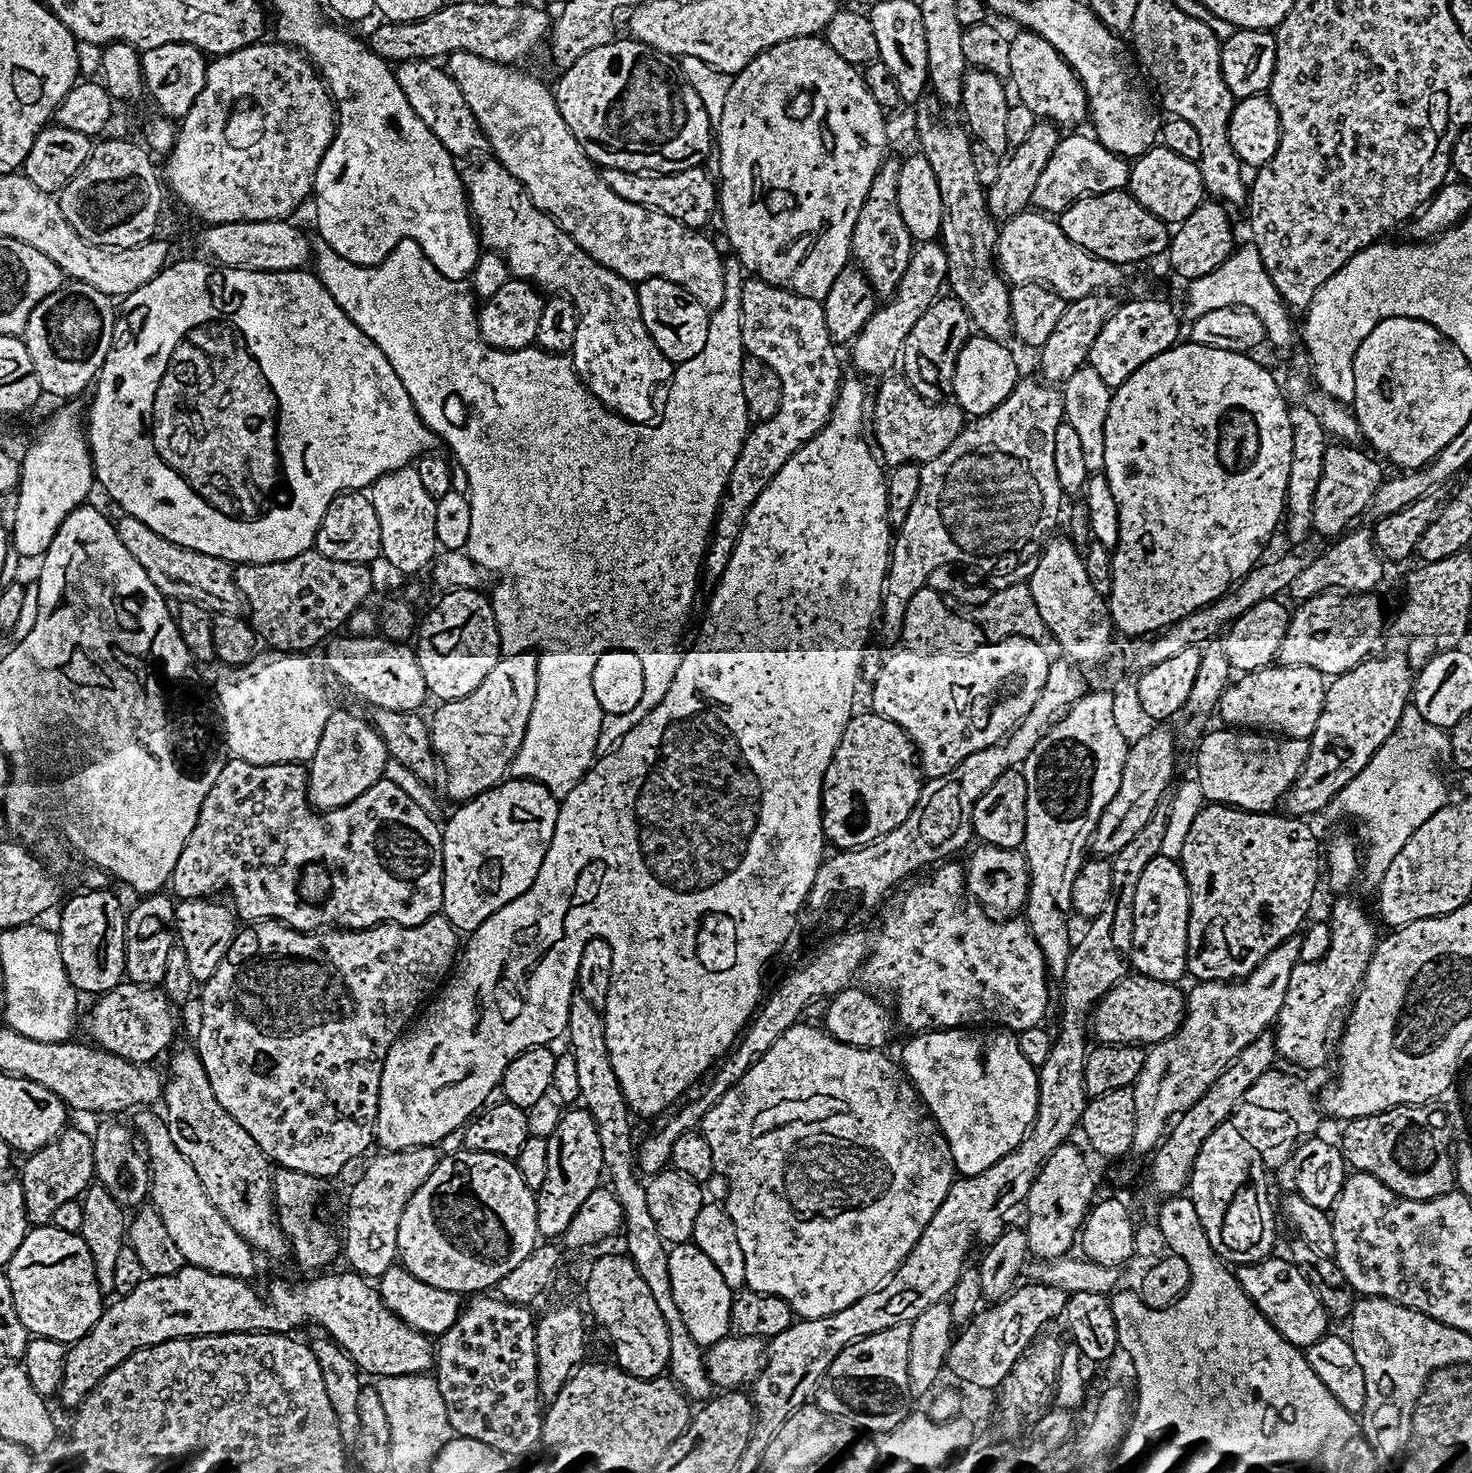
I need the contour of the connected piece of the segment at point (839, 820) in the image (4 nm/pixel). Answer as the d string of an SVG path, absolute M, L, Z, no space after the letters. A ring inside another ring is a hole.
M865 710L861 716L860 713L853 715L844 727L832 764L824 775L822 811L827 843L837 844L835 847L840 850L860 849L890 834L918 803L921 785L922 772L914 759L914 745L908 735L890 718L879 716L877 712Z

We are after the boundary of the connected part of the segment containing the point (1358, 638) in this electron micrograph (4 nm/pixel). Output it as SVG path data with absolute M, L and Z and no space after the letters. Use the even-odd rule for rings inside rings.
M1329 590L1303 601L1297 608L1300 609L1297 612L1295 609L1288 621L1286 638L1282 638L1279 663L1289 668L1313 668L1328 678L1340 676L1346 670L1361 664L1365 658L1371 657L1374 652L1372 647L1380 640L1380 631L1386 628L1384 608L1376 594L1345 594L1339 590Z

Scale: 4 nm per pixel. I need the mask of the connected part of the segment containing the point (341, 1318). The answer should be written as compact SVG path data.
M185 1266L179 1268L174 1274L169 1276L148 1276L141 1284L134 1286L134 1290L130 1290L130 1294L113 1299L113 1304L103 1309L98 1318L98 1322L94 1322L94 1326L86 1333L83 1338L76 1341L67 1349L64 1358L64 1373L60 1378L60 1387L58 1389L58 1397L65 1404L69 1410L75 1409L84 1400L85 1396L91 1392L94 1385L100 1383L100 1379L106 1375L107 1372L112 1371L120 1365L126 1357L136 1351L137 1348L148 1348L151 1344L161 1344L167 1340L183 1340L185 1338L191 1338L193 1336L221 1336L223 1332L278 1332L281 1334L291 1333L291 1328L296 1328L299 1324L317 1324L318 1329L323 1330L331 1337L338 1347L344 1351L350 1359L356 1364L361 1373L376 1376L375 1378L383 1378L385 1376L418 1376L427 1373L434 1364L434 1344L431 1339L418 1329L411 1328L405 1321L402 1321L383 1303L380 1298L380 1293L367 1279L361 1278L357 1273L351 1270L343 1270L344 1272L336 1272L333 1276L324 1276L328 1274L316 1274L313 1280L308 1280L305 1284L287 1284L284 1280L276 1280L268 1288L268 1300L263 1300L254 1289L251 1288L247 1279L239 1276L219 1276L213 1272L207 1272L201 1268L194 1268L191 1266Z

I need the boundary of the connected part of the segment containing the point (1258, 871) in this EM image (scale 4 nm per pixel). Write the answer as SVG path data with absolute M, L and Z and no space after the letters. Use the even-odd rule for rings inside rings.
M1211 802L1205 803L1204 807L1201 808L1200 813L1198 814L1198 818L1194 818L1194 822L1190 825L1190 834L1186 834L1186 838L1182 842L1182 850L1178 853L1178 863L1180 866L1180 869L1184 871L1184 877L1186 878L1186 882L1188 883L1188 897L1190 898L1190 906L1188 907L1188 967L1186 969L1187 975L1189 977L1193 976L1191 979L1193 981L1199 982L1201 980L1227 980L1229 982L1235 982L1238 980L1243 980L1245 976L1249 976L1252 971L1255 970L1256 967L1258 967L1259 964L1261 964L1266 957L1268 956L1266 954L1266 950L1270 950L1270 946L1274 946L1277 948L1278 946L1282 946L1282 942L1286 942L1289 940L1292 936L1297 935L1301 931L1302 925L1305 923L1304 915L1308 912L1308 903L1312 900L1312 895L1316 892L1316 879L1319 878L1320 872L1322 876L1322 848L1320 845L1320 848L1318 845L1316 845L1316 836L1314 833L1312 833L1312 828L1310 825L1308 825L1309 821L1304 818L1297 818L1294 816L1289 816L1287 814L1281 814L1281 816L1276 816L1277 814L1273 814L1272 812L1248 812L1244 808L1234 808L1231 804L1214 804ZM1222 904L1272 904L1272 908L1282 908L1282 920L1280 920L1280 924L1276 926L1276 930L1274 932L1268 932L1266 934L1266 940L1264 938L1254 938L1250 944L1232 944L1232 936L1240 936L1242 934L1242 930L1244 930L1244 934L1250 930L1250 924L1254 924L1254 934L1256 934L1256 930L1258 930L1258 924L1260 924L1260 920L1258 920L1258 910L1260 908L1242 908L1242 906L1224 906L1222 908ZM1236 908L1240 908L1240 910L1248 910L1248 912L1242 912L1242 914L1246 914L1246 916L1236 916Z

